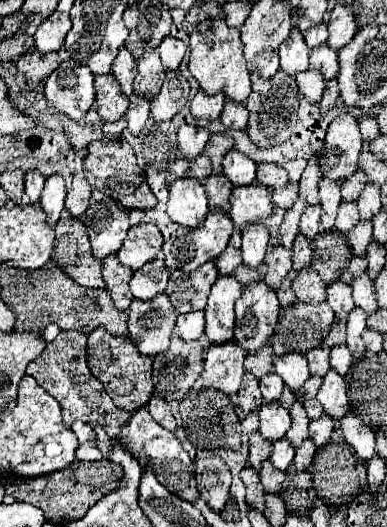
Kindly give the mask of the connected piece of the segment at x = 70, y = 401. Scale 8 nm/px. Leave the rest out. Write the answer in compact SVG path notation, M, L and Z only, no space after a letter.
M61 331L39 355L35 361L27 365L27 375L35 377L35 381L49 393L53 395L63 413L63 423L65 427L71 427L73 421L83 421L89 425L99 425L109 437L115 437L120 431L121 423L129 419L129 413L125 409L115 407L111 403L111 397L105 393L105 387L101 385L99 379L95 379L87 367L85 359L85 345L87 337L79 331Z

